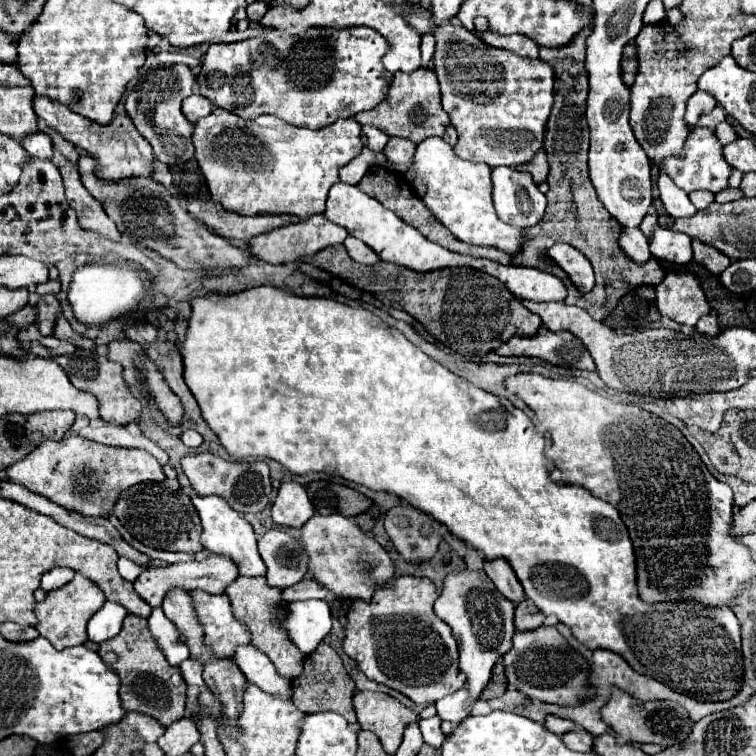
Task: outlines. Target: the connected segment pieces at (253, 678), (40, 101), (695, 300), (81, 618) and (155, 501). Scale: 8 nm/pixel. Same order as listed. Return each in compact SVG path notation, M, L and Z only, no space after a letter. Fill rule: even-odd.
M253 644L239 646L233 654L239 670L245 674L245 678L253 684L257 684L261 690L269 694L281 694L291 696L291 682L281 678L275 670L275 666L269 662L269 656L263 654Z
M35 98L33 102L35 114L45 120L45 124L53 130L57 130L63 138L67 138L71 144L75 144L81 150L87 150L97 166L95 176L103 182L121 182L131 178L151 178L153 176L153 150L149 142L137 132L129 116L115 116L109 124L97 124L93 120L87 120L75 112L71 112L67 106L61 106L47 98Z
M667 274L663 282L655 286L655 294L659 314L679 324L695 326L697 320L711 310L693 274Z
M75 572L73 580L67 582L67 586L51 590L43 602L35 604L35 616L37 616L35 630L39 632L39 636L47 638L57 650L85 644L87 642L87 630L85 630L87 622L103 604L105 604L103 590L99 590L99 586L95 586L91 580L83 578L83 574Z
M165 478L163 482L145 482L131 486L129 490L123 490L113 508L113 514L119 518L125 530L145 546L169 552L189 552L189 554L203 550L203 546L199 544L201 524L197 510L193 508L191 498L183 494L177 480Z

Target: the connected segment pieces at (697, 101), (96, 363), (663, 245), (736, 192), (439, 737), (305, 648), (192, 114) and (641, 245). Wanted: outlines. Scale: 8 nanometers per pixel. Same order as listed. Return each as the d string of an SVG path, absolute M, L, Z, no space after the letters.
M697 90L689 100L687 100L687 112L685 112L685 122L687 126L695 126L701 114L709 114L715 108L717 100L711 94L705 94L703 90Z
M77 350L75 354L69 356L57 356L55 362L67 372L71 384L77 390L89 392L97 398L99 404L99 416L101 420L109 422L109 424L117 424L117 426L127 426L131 422L141 422L141 412L135 410L137 398L129 392L127 382L123 380L123 366L111 362L107 356L95 354L95 352L85 352L85 350Z
M655 226L651 238L649 238L649 250L655 258L667 260L673 264L687 264L693 256L691 252L691 238L687 238L681 232L665 230Z
M727 188L715 194L715 202L731 202L731 200L739 200L743 198L743 192L739 188Z
M433 716L433 718L427 718L427 720L419 720L419 728L423 732L423 740L427 746L439 750L441 744L445 742L445 734L441 732L441 720L439 716Z
M303 600L295 601L289 604L289 612L293 612L293 616L287 616L287 620L283 622L283 626L287 628L287 632L291 634L291 640L295 642L295 646L303 652L303 654L311 654L317 644L329 634L331 630L331 610L327 606L325 600Z
M191 94L189 98L183 100L183 114L189 122L197 122L199 118L211 114L211 110L213 110L213 104L201 94Z
M623 226L619 232L619 246L629 258L637 260L639 264L649 260L649 256L651 256L647 250L647 238L641 234L639 228L625 228Z

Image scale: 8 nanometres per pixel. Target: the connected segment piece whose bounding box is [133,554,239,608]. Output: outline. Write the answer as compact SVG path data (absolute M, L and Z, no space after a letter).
M209 554L203 560L193 560L193 562L177 562L177 564L167 564L167 566L157 566L157 568L143 568L139 578L133 582L135 592L149 604L149 606L161 606L163 598L167 596L169 590L179 588L183 592L193 592L193 590L203 590L207 594L223 594L223 590L239 576L237 566L233 566L231 560L223 556Z

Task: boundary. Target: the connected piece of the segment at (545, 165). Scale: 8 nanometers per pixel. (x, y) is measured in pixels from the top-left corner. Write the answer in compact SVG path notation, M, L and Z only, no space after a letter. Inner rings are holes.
M539 150L539 154L535 154L535 158L531 162L527 162L523 166L517 166L517 170L529 172L537 184L545 182L547 180L547 174L549 174L549 162L547 162L545 150Z

